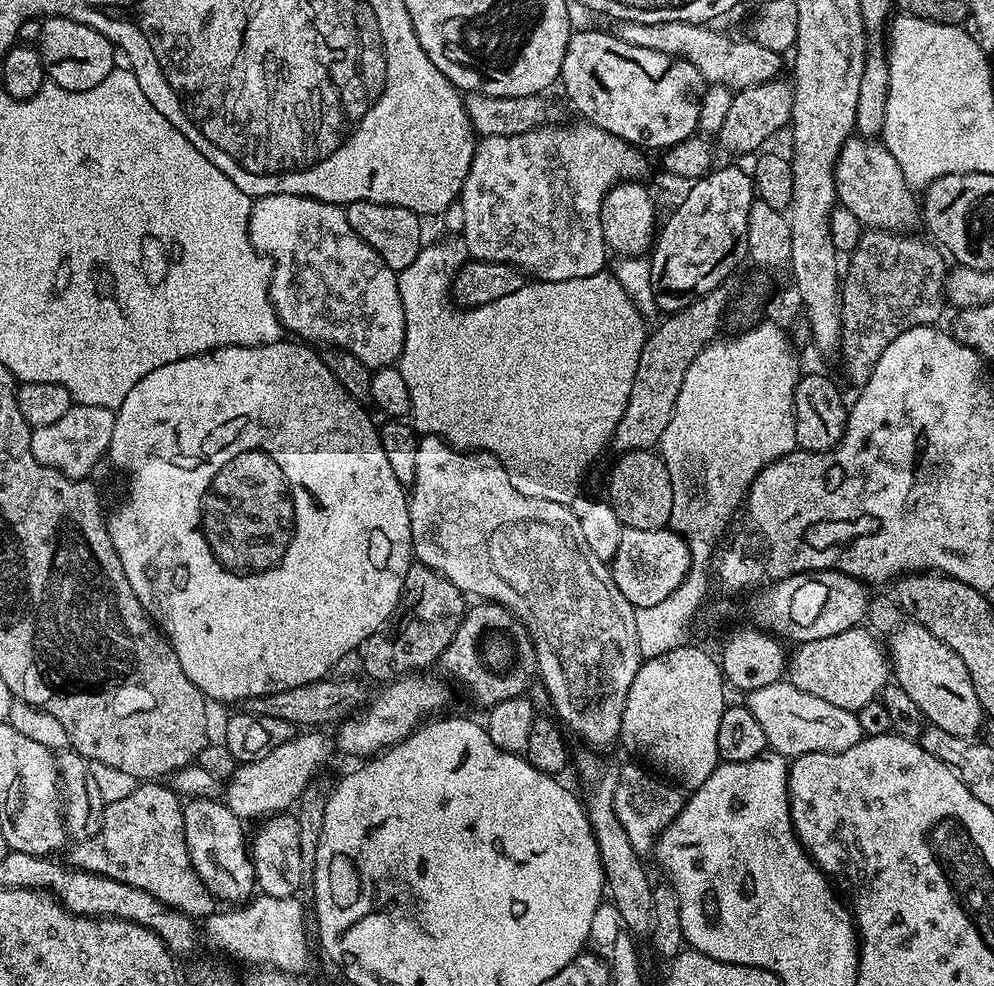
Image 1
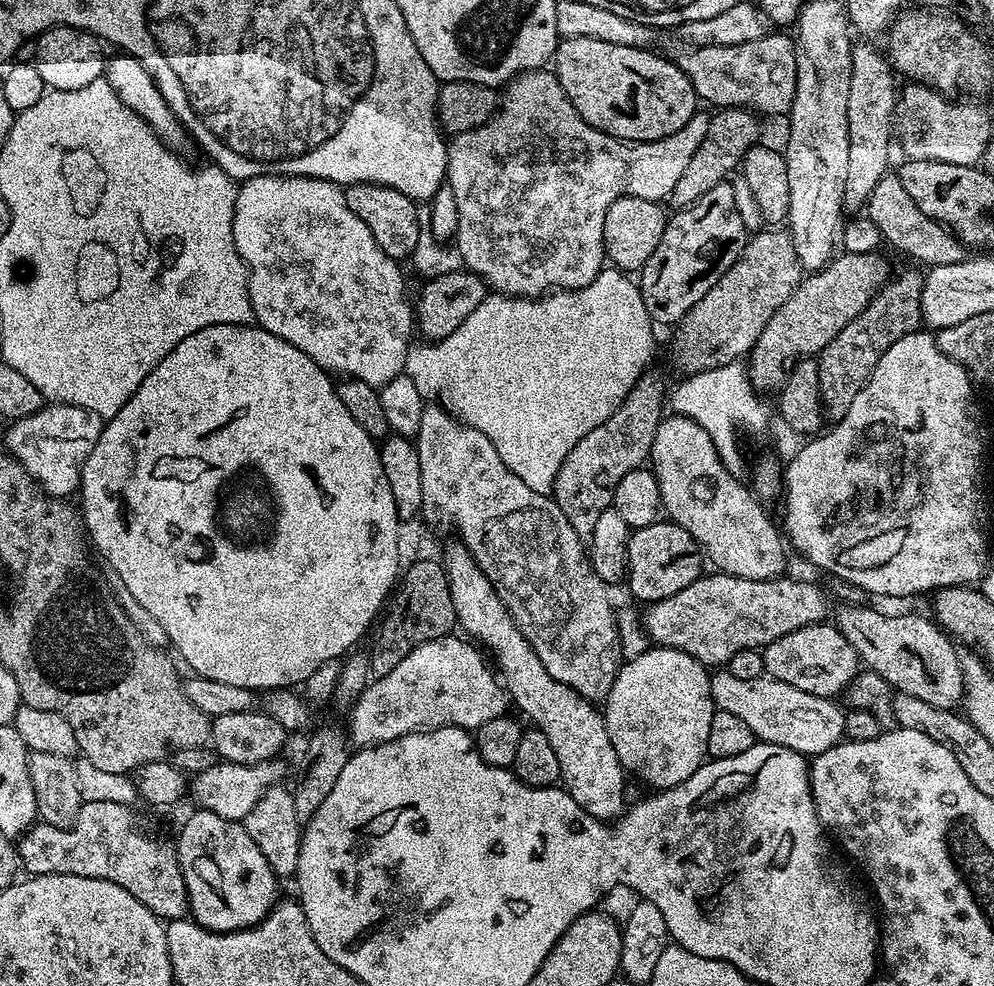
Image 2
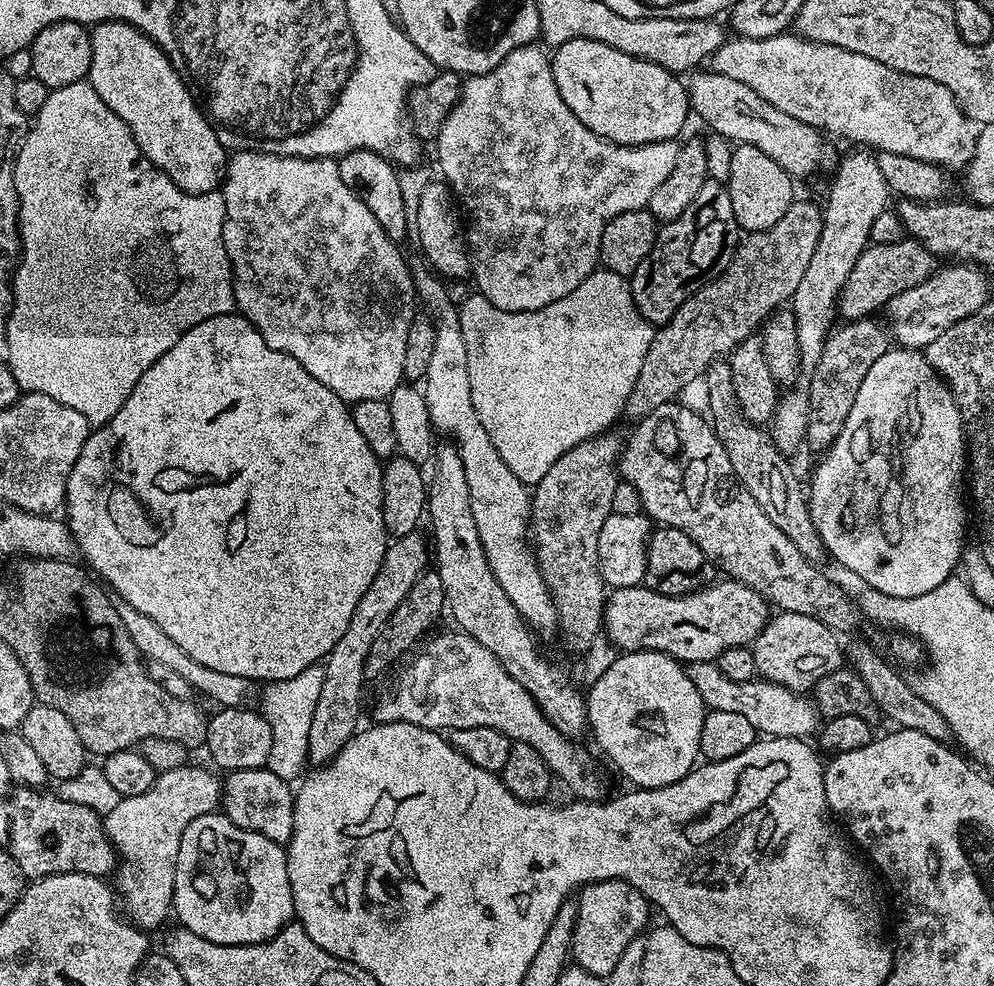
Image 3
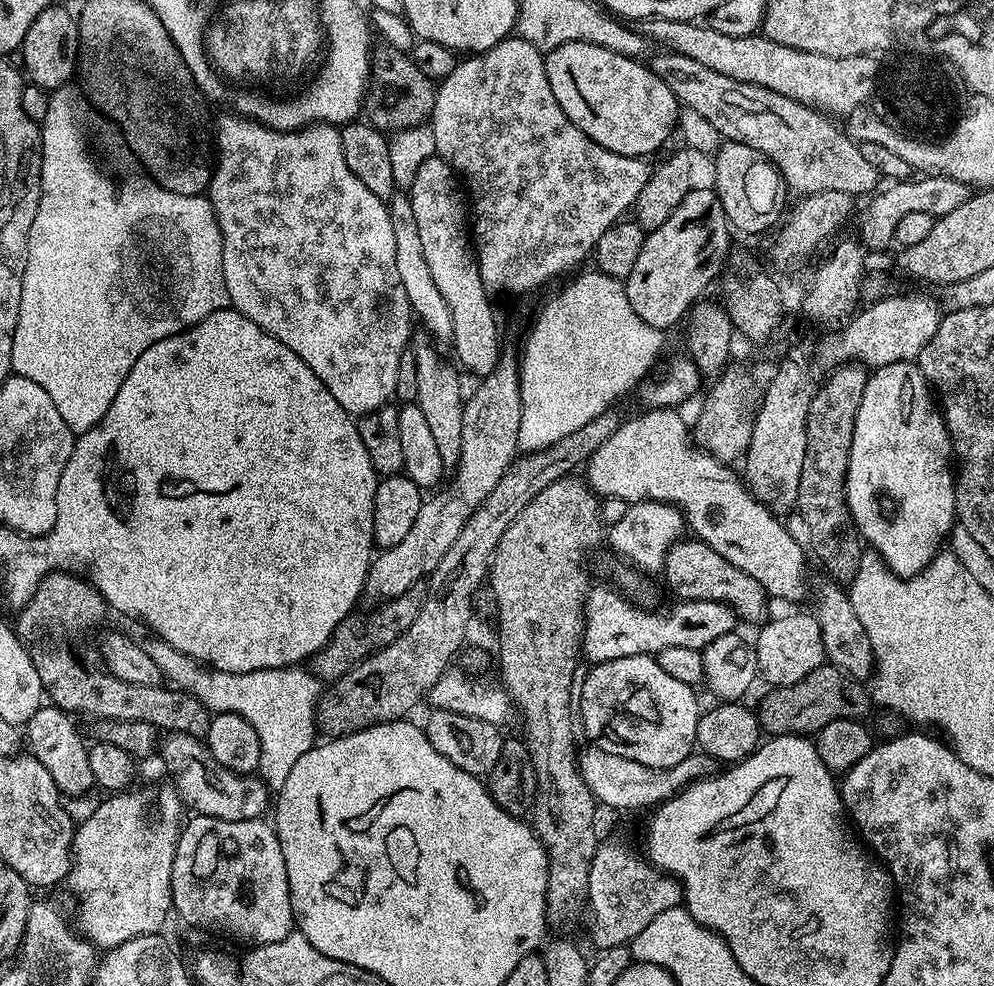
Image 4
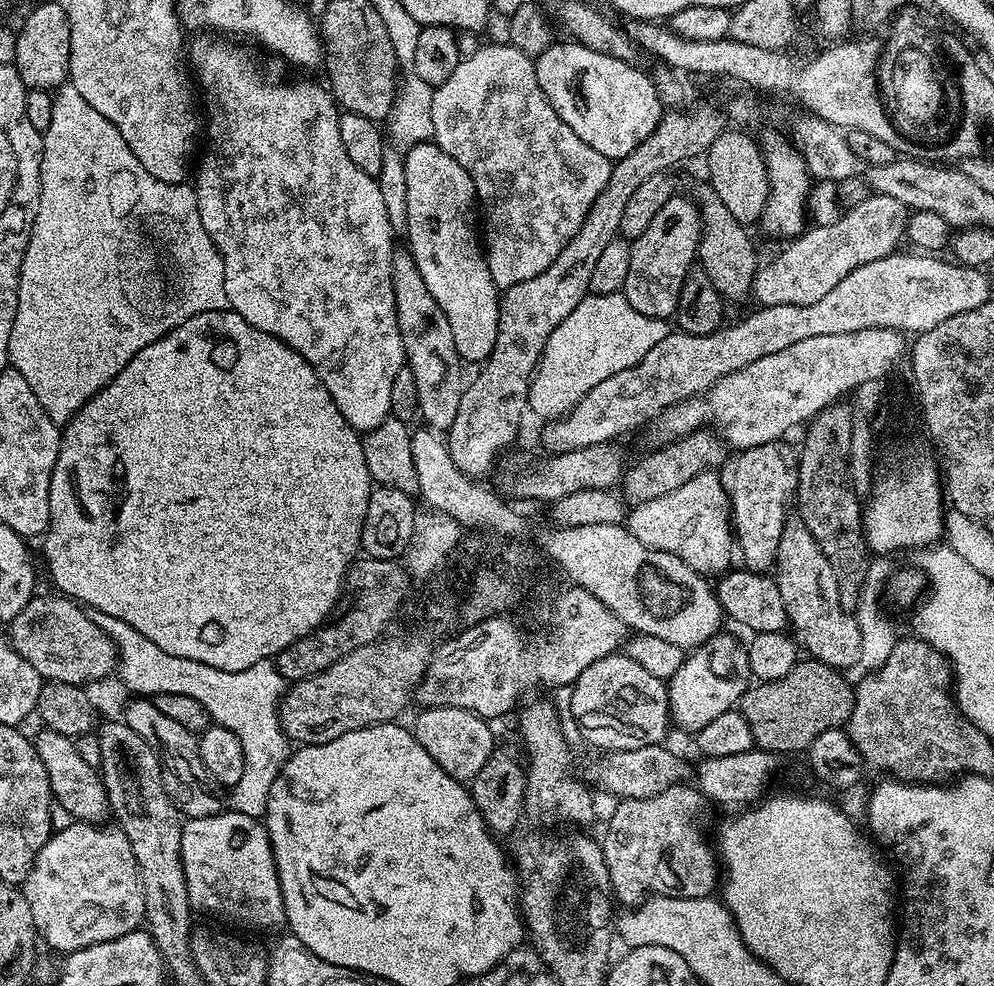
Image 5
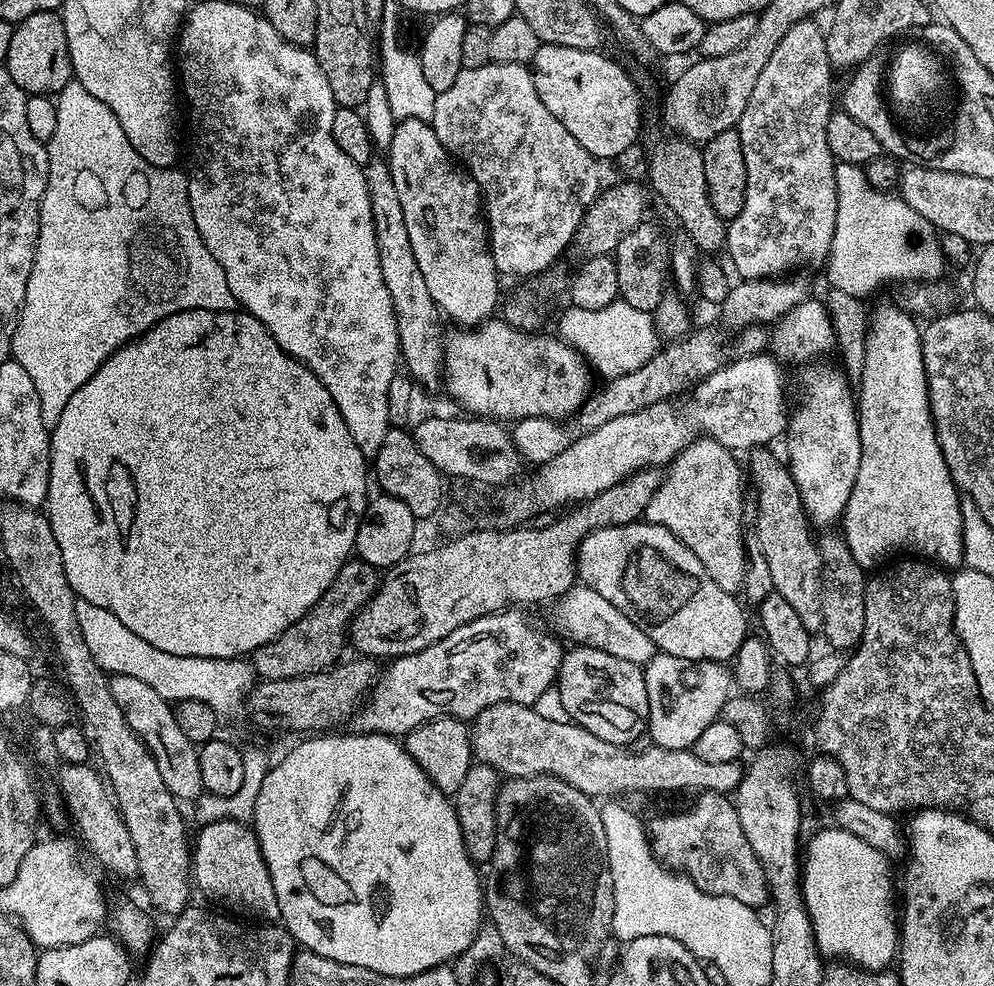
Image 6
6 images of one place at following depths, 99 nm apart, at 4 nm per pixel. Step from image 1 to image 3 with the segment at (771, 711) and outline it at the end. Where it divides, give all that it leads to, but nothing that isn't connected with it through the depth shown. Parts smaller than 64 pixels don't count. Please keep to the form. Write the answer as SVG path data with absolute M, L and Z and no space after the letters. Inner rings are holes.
M707 660L687 665L686 671L690 682L694 682L694 690L702 694L702 702L708 710L727 710L733 714L743 714L754 726L758 734L771 738L808 738L821 727L822 717L817 705L807 695L791 692L786 686L778 686L769 680L753 678L751 680L735 680L722 674L719 663Z

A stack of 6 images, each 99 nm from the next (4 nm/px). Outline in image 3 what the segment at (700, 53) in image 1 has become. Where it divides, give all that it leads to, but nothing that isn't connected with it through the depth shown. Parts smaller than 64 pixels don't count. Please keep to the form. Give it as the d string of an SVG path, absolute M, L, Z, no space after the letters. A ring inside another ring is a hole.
M799 34L761 40L728 38L713 54L710 68L750 86L754 94L766 98L770 106L778 106L782 114L823 130L829 137L841 136L852 146L906 154L906 158L918 158L918 162L937 164L945 170L963 170L974 158L977 129L949 88L874 62L866 54L815 44Z

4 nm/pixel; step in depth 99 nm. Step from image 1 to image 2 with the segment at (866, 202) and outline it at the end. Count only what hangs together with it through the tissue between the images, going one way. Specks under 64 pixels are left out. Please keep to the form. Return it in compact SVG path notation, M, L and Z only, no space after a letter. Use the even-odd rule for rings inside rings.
M885 174L874 186L866 205L866 215L878 226L881 241L892 248L897 248L904 256L909 256L917 265L946 266L954 262L962 262L966 258L966 245L951 230L937 220L931 220L918 206L914 206L910 194L902 187L902 182L894 174Z

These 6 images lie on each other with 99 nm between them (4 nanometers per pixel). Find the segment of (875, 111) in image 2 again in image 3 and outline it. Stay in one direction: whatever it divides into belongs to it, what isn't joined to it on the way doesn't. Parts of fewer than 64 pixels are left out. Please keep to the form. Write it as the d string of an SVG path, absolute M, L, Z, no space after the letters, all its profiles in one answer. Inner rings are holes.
M852 150L852 153L843 160L844 157L835 165L836 177L833 178L832 185L828 188L828 201L822 204L822 234L818 238L818 246L814 246L814 255L790 299L790 307L795 314L795 324L798 330L800 367L801 371L806 374L810 374L816 368L824 349L824 343L831 335L835 325L834 320L838 318L841 290L854 264L870 243L870 226L874 226L874 218L878 218L878 214L882 214L889 207L890 193L886 186L886 178L882 178L882 170L878 170L875 155L868 150Z

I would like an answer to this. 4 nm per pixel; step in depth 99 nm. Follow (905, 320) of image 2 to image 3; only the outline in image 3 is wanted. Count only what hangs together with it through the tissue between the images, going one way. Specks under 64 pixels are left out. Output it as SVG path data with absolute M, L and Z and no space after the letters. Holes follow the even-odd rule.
M876 318L853 320L845 323L845 328L837 327L824 343L821 358L810 373L812 381L806 384L809 398L806 444L816 454L827 452L838 434L842 434L842 426L846 426L846 418L850 418L850 406L854 406L854 398L858 398L858 390L862 387L862 378L866 378L870 366L888 352L890 332L881 321L880 324Z

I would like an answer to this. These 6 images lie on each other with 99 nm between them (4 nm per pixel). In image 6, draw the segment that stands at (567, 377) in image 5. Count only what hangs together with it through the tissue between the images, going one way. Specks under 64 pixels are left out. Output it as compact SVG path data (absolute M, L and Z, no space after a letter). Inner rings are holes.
M621 299L602 310L582 310L571 306L565 308L558 335L561 340L584 355L597 377L611 378L630 374L658 351L658 333L651 312L634 310L634 306Z

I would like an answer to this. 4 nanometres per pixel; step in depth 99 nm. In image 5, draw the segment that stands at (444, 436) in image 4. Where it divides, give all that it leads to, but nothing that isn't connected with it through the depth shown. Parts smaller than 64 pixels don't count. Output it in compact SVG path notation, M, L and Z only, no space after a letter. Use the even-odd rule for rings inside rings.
M403 251L392 253L392 285L406 367L413 372L418 412L422 418L424 415L423 423L429 429L444 434L454 422L454 414L458 414L458 402L462 402L466 376L464 380L464 372L460 369L462 361L454 346L454 334L450 331L450 322L446 322L446 314L442 314L442 306L434 302L434 294L430 294L426 282L422 282L422 274L418 274L411 251Z

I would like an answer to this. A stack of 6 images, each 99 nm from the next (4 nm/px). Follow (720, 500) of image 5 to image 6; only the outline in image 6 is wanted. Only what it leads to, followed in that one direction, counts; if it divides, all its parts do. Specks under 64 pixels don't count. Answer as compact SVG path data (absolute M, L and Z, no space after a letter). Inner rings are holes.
M706 435L691 440L667 465L664 481L658 486L654 498L650 498L650 506L646 506L643 519L668 528L698 556L702 566L714 582L722 586L722 590L736 594L744 586L749 549L744 546L744 484L740 481L742 464L732 456L735 456L733 449L722 446L722 442L714 442Z

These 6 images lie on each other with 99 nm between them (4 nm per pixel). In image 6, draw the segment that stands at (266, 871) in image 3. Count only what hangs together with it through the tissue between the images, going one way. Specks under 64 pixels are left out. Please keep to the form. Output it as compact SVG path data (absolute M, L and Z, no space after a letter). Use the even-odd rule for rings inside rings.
M219 820L203 825L201 832L196 836L196 845L190 848L190 876L196 884L212 900L225 904L233 913L244 918L251 918L256 922L272 922L279 917L278 898L274 898L274 884L270 882L270 876L266 870L266 864L262 858L262 850L258 846L255 832L247 823L238 820Z

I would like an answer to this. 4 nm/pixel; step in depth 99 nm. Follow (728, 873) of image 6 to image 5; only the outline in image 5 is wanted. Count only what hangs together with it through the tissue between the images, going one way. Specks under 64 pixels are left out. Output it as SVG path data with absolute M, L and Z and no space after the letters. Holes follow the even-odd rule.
M681 782L654 794L650 798L637 800L621 799L608 820L608 829L602 835L602 847L606 858L606 870L612 883L612 894L624 906L635 906L646 894L673 896L687 900L703 900L711 897L718 888L718 856L713 845L696 833L696 819L706 804L706 797L696 786L688 787Z

